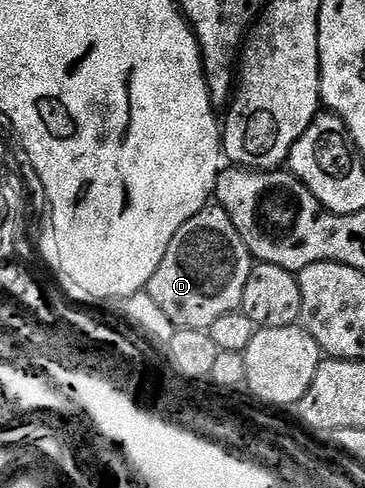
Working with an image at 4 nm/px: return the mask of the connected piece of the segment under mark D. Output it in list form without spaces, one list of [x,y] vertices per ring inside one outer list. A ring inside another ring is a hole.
[[[209,204],[196,213],[170,240],[158,272],[149,280],[146,293],[154,296],[154,304],[170,316],[181,330],[207,330],[214,320],[240,310],[242,292],[254,265],[252,253],[246,248],[234,220],[218,204]]]

